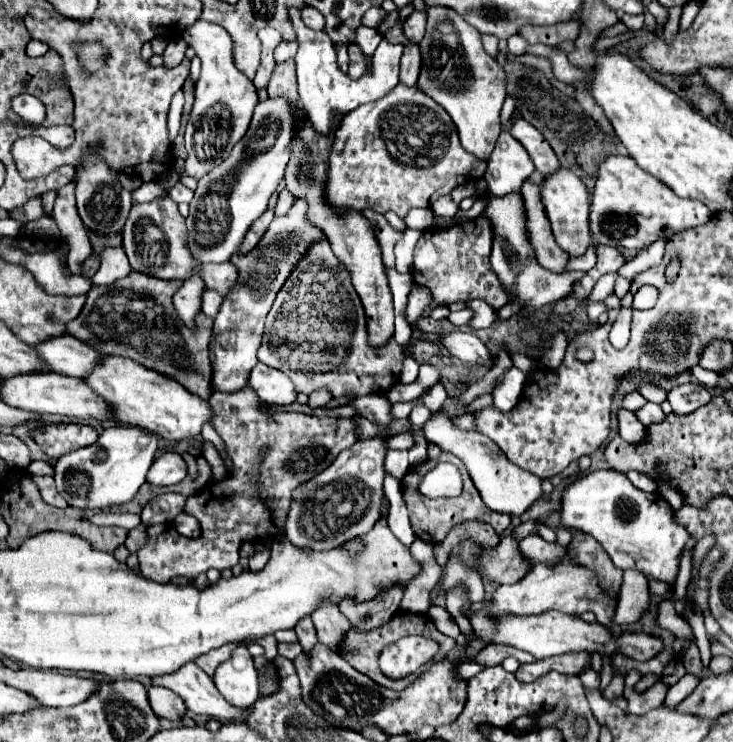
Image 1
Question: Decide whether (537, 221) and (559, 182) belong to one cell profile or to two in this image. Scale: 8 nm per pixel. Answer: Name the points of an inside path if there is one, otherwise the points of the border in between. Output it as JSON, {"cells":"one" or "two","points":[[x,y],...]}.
{"cells":"two","points":[[541,188],[542,203],[550,220],[556,243],[571,257]]}

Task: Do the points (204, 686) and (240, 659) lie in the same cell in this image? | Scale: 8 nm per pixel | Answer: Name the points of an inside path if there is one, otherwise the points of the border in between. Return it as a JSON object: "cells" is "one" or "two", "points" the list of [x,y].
{"cells":"two","points":[[213,678],[218,691],[226,701],[229,701],[232,705],[242,707],[242,709],[254,707]]}

